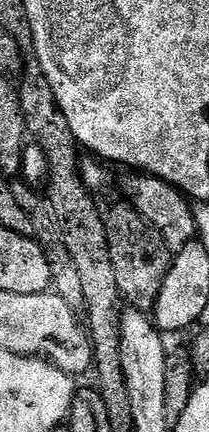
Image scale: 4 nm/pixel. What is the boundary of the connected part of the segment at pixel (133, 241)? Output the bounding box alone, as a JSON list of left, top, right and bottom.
[104,204,173,311]

